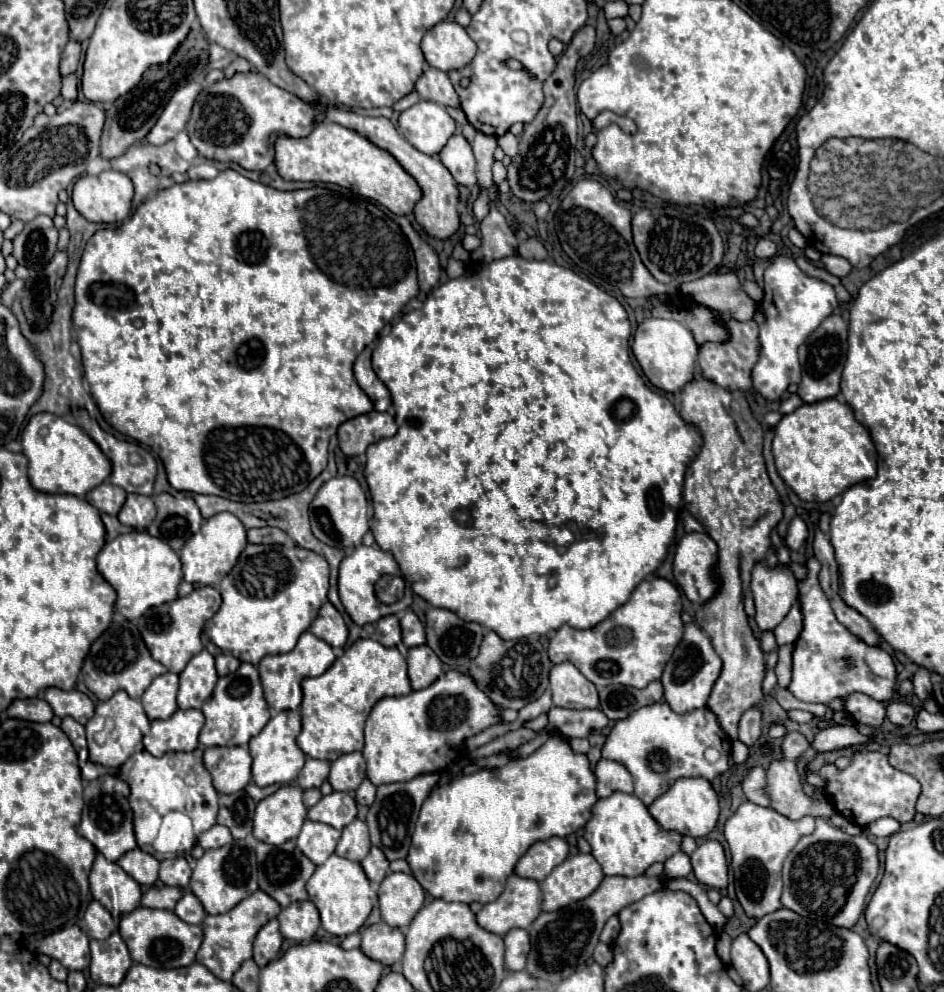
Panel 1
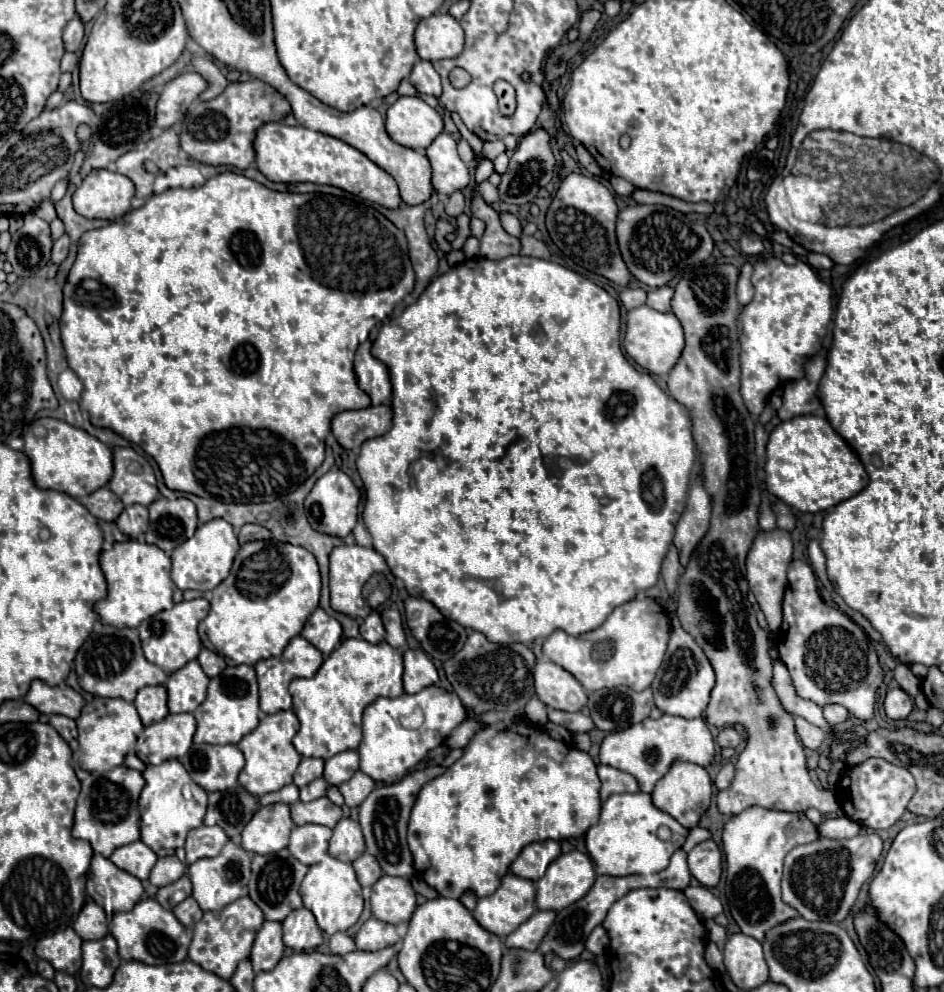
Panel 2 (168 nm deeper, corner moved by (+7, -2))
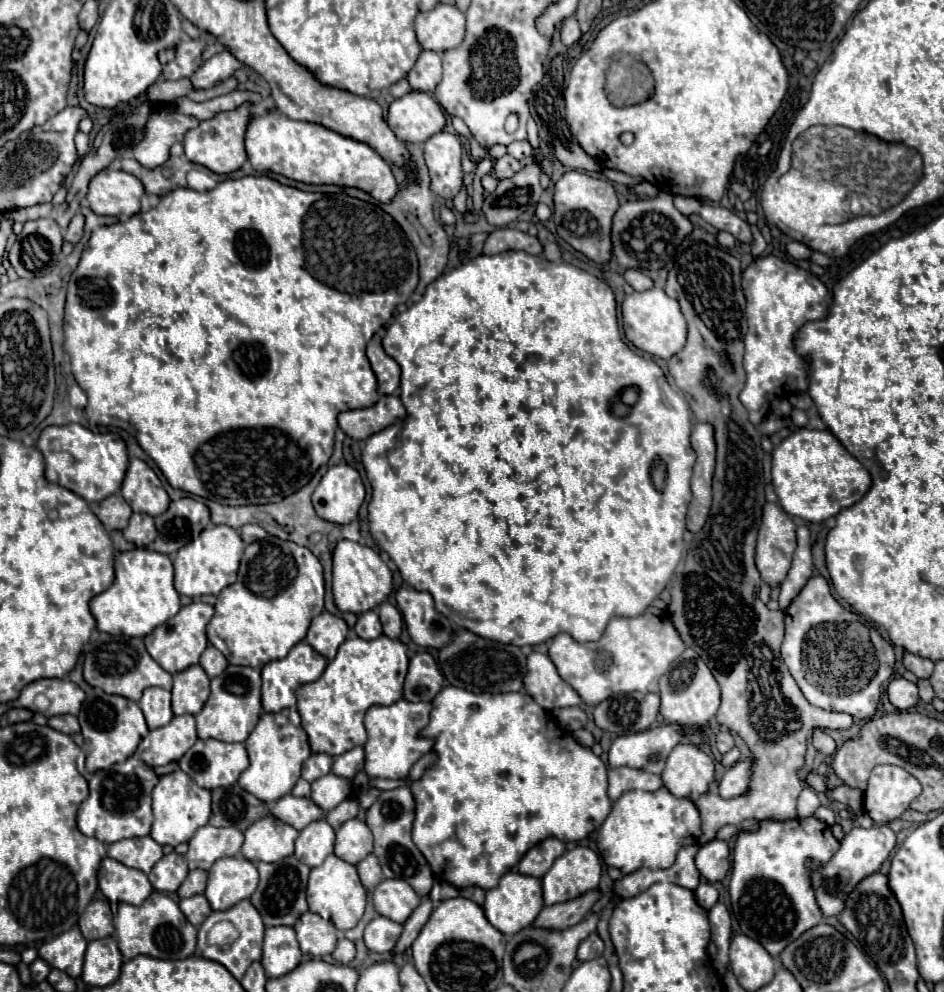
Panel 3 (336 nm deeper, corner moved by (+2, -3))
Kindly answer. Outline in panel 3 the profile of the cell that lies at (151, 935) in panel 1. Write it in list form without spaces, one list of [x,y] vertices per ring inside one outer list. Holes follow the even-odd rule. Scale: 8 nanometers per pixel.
[[[152,892],[142,906],[120,904],[118,914],[114,918],[116,940],[120,944],[120,952],[124,958],[136,958],[138,954],[164,958],[164,960],[180,960],[184,956],[192,956],[196,948],[196,928],[186,920],[180,912],[178,902],[162,892]]]

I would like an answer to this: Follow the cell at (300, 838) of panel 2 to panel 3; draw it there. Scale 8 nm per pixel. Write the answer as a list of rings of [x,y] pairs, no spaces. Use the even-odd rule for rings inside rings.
[[[316,820],[300,830],[296,838],[296,852],[294,856],[314,868],[324,862],[326,856],[334,852],[334,828],[326,820]]]

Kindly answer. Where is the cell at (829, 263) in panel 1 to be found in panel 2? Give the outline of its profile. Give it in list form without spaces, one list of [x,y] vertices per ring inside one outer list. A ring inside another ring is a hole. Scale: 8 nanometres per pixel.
[[[809,253],[807,261],[815,269],[831,269],[833,267],[833,261],[827,255],[821,255],[821,253]]]

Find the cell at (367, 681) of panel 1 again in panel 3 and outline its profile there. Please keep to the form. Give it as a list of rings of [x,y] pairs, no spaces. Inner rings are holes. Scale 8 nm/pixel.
[[[380,636],[376,640],[362,640],[352,638],[342,642],[338,654],[332,662],[328,662],[324,674],[310,684],[304,684],[296,690],[298,698],[298,714],[302,718],[302,728],[308,734],[312,752],[328,752],[330,756],[340,756],[348,752],[348,748],[366,744],[366,728],[364,728],[364,714],[370,706],[388,706],[402,698],[402,684],[408,668],[406,646],[400,640],[392,640],[388,636]]]

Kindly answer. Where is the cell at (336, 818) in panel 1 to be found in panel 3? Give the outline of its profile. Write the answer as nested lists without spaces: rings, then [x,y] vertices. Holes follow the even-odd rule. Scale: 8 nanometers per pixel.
[[[292,794],[282,796],[272,808],[270,814],[290,826],[294,826],[296,830],[302,830],[304,826],[308,826],[314,820],[324,818],[324,810],[316,808],[316,804],[312,804],[310,798],[296,798]]]

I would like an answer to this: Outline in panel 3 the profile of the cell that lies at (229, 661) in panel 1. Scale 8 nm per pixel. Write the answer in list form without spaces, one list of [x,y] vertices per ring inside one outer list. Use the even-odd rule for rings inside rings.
[[[210,644],[210,646],[202,652],[202,656],[200,656],[200,666],[204,668],[204,672],[206,672],[210,678],[214,678],[214,676],[220,676],[220,674],[226,670],[228,660],[222,656],[220,650],[216,650],[216,648]]]

